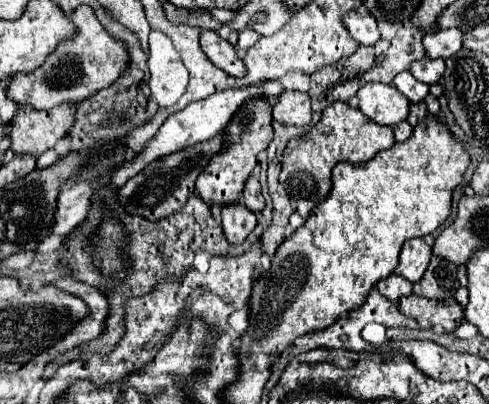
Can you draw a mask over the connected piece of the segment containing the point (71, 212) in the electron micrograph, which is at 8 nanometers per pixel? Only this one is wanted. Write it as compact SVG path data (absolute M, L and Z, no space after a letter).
M81 181L73 187L63 187L57 197L57 209L53 215L51 233L61 237L71 233L85 219L91 195L93 195L93 183Z

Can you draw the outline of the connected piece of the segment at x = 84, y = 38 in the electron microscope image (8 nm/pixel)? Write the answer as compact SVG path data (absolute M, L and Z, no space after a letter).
M79 5L73 11L71 21L75 25L75 35L59 43L41 67L27 75L19 75L19 79L13 79L7 87L7 99L17 105L33 105L37 111L49 111L61 103L79 103L89 99L119 77L119 71L127 67L127 51L123 43L105 33L87 5Z

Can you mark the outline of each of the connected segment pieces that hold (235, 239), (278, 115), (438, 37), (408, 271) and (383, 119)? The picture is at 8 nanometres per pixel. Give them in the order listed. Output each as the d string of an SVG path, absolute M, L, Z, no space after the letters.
M241 203L223 207L221 217L223 217L223 233L231 245L241 245L257 225L257 215L251 213Z
M287 91L273 107L273 119L283 125L303 127L311 123L311 101L307 93Z
M439 29L423 37L425 53L429 59L449 59L461 49L461 31Z
M409 239L403 243L401 261L395 269L395 275L405 277L411 283L417 283L429 267L431 261L431 247L423 239Z
M367 83L357 91L359 109L375 123L393 127L407 119L409 101L393 87L383 83Z

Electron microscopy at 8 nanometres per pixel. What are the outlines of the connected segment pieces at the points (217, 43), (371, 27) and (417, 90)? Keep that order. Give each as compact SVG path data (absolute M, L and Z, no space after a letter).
M215 31L201 33L201 49L205 51L205 55L209 57L209 61L213 65L217 65L225 73L233 75L235 79L241 79L247 75L247 69L245 69L243 61L239 59L235 47L229 41L221 39Z
M351 11L349 15L345 15L343 21L347 23L351 37L361 45L375 45L381 39L379 29L377 29L377 21L369 13L359 15L359 11Z
M403 71L397 75L397 79L393 81L393 85L411 101L411 103L419 103L429 95L429 85L419 83L409 71Z

